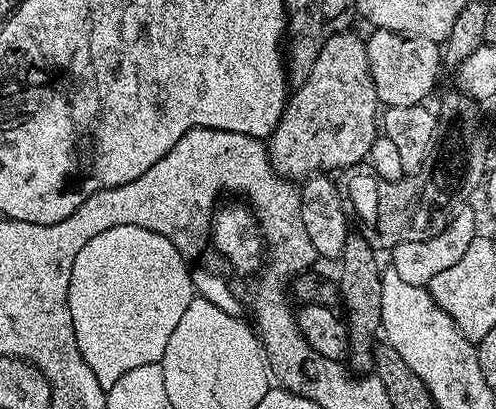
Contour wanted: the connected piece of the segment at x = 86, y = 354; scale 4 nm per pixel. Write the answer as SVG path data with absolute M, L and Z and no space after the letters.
M121 224L108 228L107 231L101 231L99 235L95 235L94 238L89 239L83 245L82 250L76 255L75 261L72 264L71 283L68 285L68 307L71 311L72 326L75 327L78 353L87 365L91 367L93 377L99 380L101 386L108 389L127 371L131 371L131 369L142 365L160 362L173 330L195 296L192 272L191 269L188 269L187 265L186 258L182 256L180 251L166 236L159 235L155 231L149 231L145 227L136 227L135 224Z

